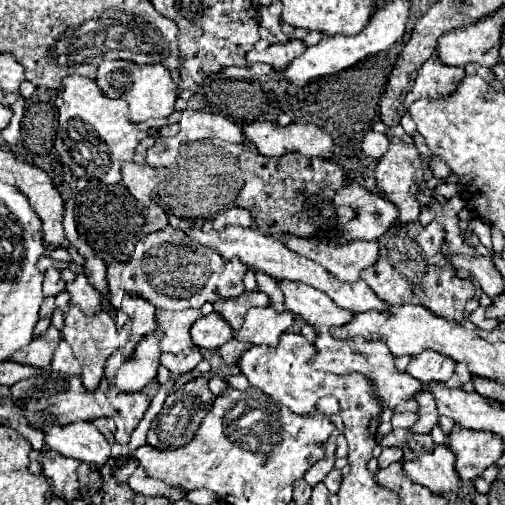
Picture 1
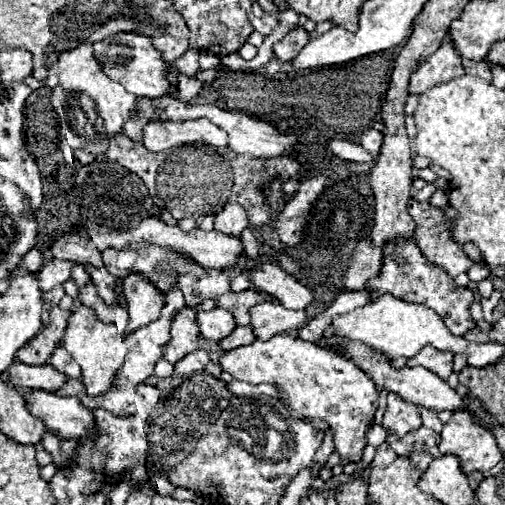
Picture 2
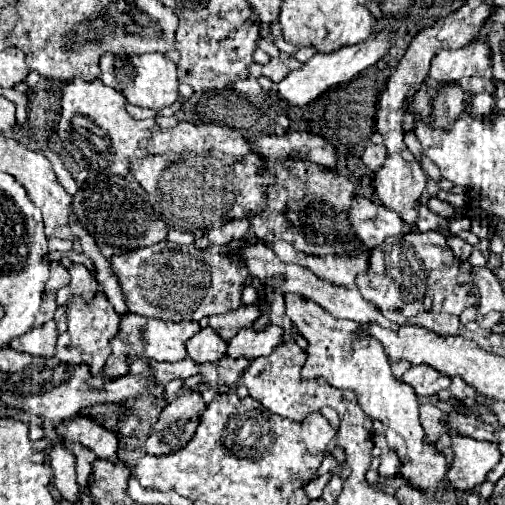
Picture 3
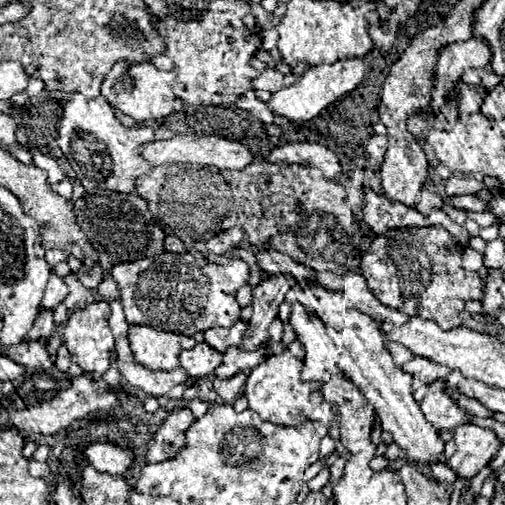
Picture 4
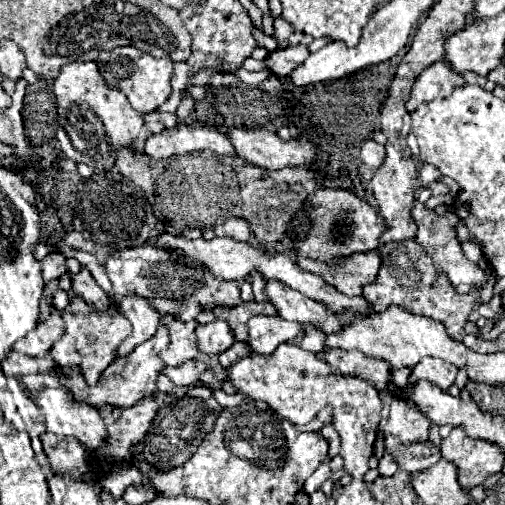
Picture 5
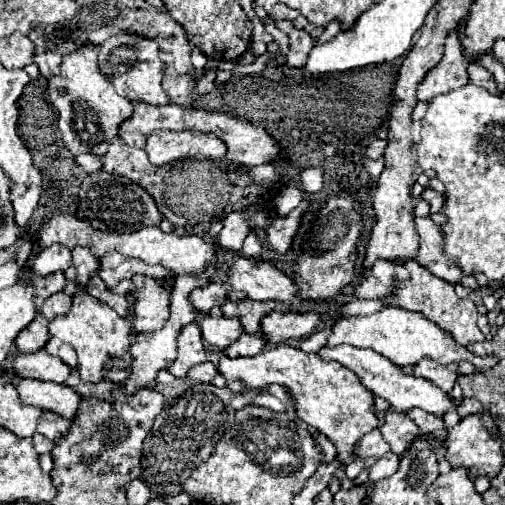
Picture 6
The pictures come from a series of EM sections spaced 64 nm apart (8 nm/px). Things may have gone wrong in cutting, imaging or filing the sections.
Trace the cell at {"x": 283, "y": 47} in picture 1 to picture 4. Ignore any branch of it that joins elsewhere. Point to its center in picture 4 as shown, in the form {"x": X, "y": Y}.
{"x": 270, "y": 80}

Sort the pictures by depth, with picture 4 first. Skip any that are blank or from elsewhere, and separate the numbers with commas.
4, 3, 1, 5, 2, 6

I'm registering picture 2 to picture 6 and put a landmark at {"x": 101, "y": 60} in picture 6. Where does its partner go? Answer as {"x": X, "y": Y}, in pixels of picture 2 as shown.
{"x": 99, "y": 50}

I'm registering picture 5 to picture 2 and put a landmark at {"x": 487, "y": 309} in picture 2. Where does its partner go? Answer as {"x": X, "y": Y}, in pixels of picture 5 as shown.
{"x": 489, "y": 319}

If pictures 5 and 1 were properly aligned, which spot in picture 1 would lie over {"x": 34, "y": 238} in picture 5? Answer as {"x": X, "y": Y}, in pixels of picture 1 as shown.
{"x": 32, "y": 249}

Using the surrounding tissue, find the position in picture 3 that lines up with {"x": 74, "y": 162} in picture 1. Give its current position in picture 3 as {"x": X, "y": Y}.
{"x": 76, "y": 151}

